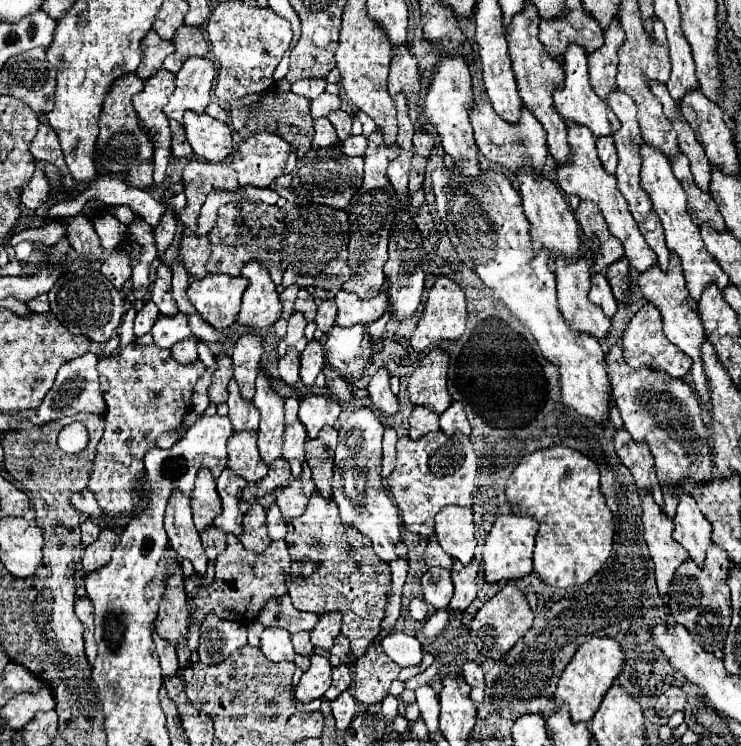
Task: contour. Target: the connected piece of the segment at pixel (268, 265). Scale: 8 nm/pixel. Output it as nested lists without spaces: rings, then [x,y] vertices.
[[[229,203],[219,209],[217,223],[211,237],[211,257],[207,263],[209,273],[229,273],[239,275],[241,267],[249,259],[261,259],[265,263],[265,269],[277,285],[281,283],[283,271],[281,270],[281,243],[283,243],[283,231],[285,231],[285,217],[277,205],[265,205],[265,203]]]

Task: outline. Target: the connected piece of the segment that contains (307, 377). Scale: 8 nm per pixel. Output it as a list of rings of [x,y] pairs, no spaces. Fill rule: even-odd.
[[[317,341],[307,343],[305,351],[301,353],[301,383],[303,385],[313,385],[315,377],[321,373],[325,367],[325,357],[323,357],[323,347]]]

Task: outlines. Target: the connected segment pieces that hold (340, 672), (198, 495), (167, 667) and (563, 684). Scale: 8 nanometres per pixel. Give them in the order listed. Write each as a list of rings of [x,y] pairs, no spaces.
[[[341,665],[332,668],[332,684],[327,693],[325,693],[325,699],[333,701],[337,695],[347,690],[352,683],[352,675],[350,669],[346,665]]]
[[[199,469],[195,489],[193,489],[193,521],[199,533],[207,531],[213,525],[213,519],[221,513],[221,497],[215,489],[215,479],[209,469]]]
[[[155,635],[155,645],[157,645],[157,653],[159,653],[159,659],[161,659],[161,669],[165,673],[165,677],[173,677],[179,673],[179,661],[177,661],[177,653],[175,653],[175,647],[169,645],[167,641],[159,639]]]
[[[591,637],[587,643],[577,647],[577,653],[567,663],[563,675],[559,677],[555,701],[557,703],[569,703],[571,719],[577,721],[589,721],[593,713],[597,711],[601,699],[609,691],[609,687],[615,683],[619,673],[625,667],[625,651],[621,651],[621,645],[615,639],[609,637]]]

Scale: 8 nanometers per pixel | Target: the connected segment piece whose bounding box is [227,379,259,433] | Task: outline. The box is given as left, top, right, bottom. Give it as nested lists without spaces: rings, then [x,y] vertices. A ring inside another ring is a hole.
[[[233,379],[229,383],[227,405],[229,405],[229,419],[233,423],[235,433],[241,433],[241,431],[253,433],[253,431],[257,431],[257,427],[259,427],[259,411],[255,409],[253,403],[247,403],[247,401],[241,399],[239,387],[237,387],[237,383]]]

